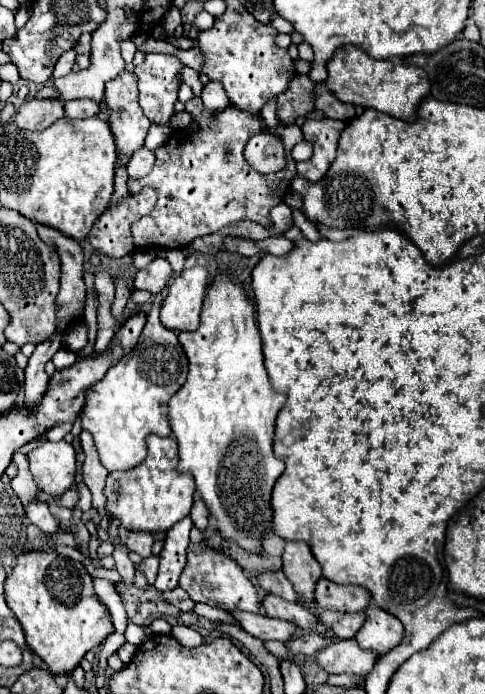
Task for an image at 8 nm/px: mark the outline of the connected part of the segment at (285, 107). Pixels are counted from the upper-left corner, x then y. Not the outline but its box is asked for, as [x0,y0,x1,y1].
[278,74,314,124]

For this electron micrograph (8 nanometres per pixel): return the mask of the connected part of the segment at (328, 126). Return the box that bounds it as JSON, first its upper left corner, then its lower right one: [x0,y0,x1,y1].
[298,118,344,180]

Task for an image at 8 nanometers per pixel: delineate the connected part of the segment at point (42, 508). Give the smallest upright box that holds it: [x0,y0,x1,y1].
[26,502,58,534]

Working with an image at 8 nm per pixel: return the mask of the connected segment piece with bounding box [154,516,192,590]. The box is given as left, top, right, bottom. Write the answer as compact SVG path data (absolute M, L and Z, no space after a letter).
M186 516L174 528L170 528L170 532L166 532L164 550L160 554L160 572L154 582L158 590L172 590L174 586L178 586L178 578L186 566L190 528L192 528L192 520Z

